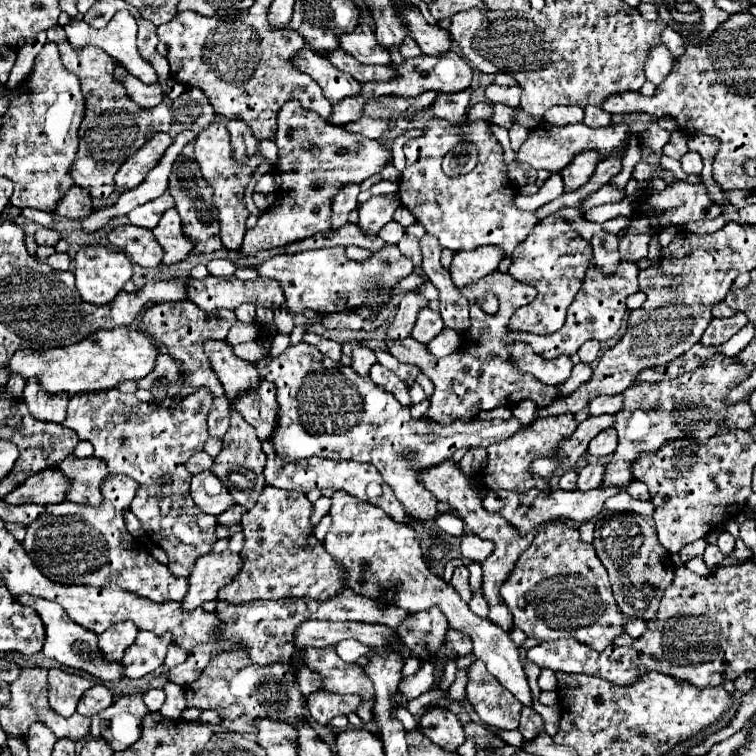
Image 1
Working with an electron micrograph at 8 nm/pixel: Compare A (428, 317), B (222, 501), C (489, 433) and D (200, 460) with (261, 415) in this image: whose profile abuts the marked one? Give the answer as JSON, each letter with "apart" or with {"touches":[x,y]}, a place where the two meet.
{"A":"apart","B":"apart","C":{"touches":[277,404]},"D":"apart"}

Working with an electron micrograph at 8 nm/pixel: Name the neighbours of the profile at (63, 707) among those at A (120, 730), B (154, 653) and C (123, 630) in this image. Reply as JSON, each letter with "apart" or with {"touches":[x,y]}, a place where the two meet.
{"A":"apart","B":"apart","C":"apart"}

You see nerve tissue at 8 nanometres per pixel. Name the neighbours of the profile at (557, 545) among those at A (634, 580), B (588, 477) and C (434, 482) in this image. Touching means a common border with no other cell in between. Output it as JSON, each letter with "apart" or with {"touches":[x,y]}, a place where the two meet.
{"A":{"touches":[608,579]},"B":"apart","C":{"touches":[509,575]}}

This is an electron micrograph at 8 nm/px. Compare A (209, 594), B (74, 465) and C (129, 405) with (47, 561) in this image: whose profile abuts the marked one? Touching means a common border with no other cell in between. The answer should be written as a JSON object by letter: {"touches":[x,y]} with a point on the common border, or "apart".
{"A":{"touches":[187,589]},"B":{"touches":[91,504]},"C":{"touches":[130,478]}}

